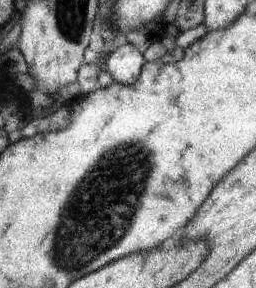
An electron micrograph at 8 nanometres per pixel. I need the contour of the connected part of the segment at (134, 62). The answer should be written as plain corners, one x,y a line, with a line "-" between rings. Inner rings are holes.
121,41
106,57
103,69
108,71
114,81
132,85
141,76
146,60
137,47

